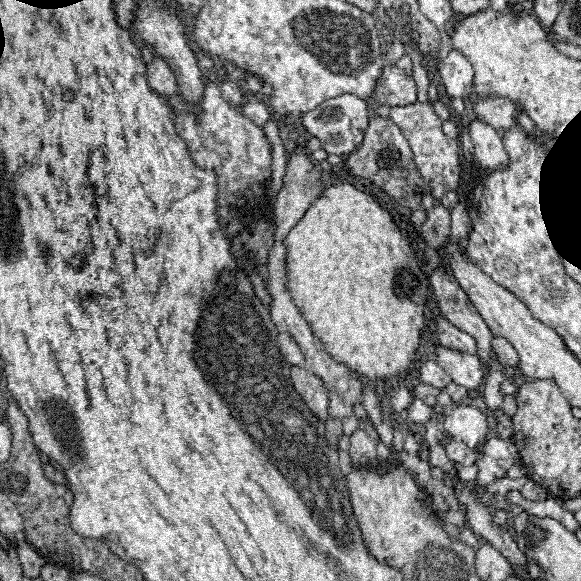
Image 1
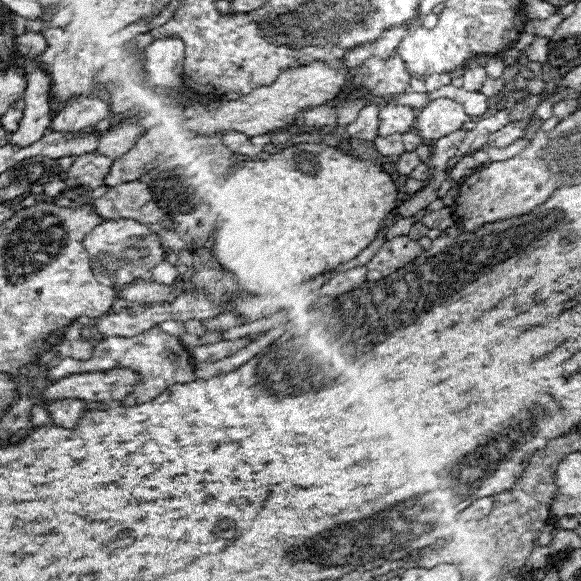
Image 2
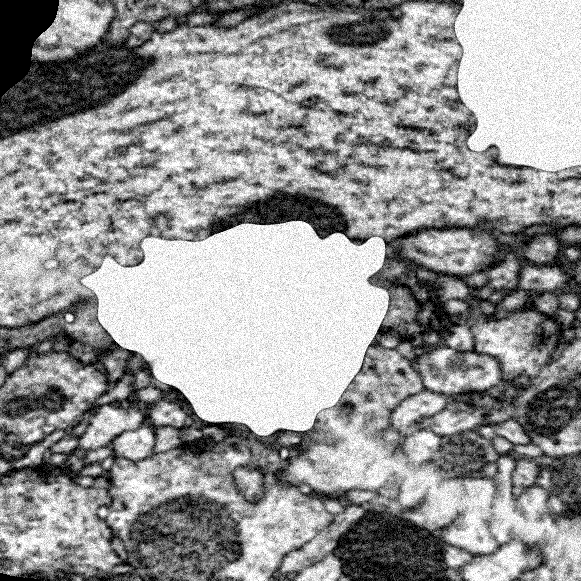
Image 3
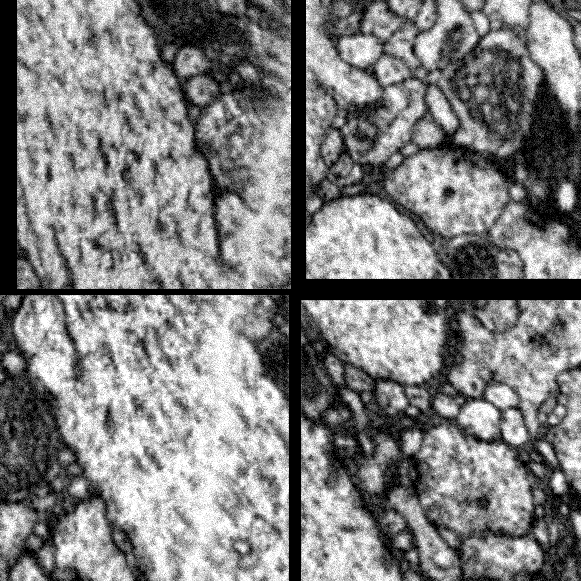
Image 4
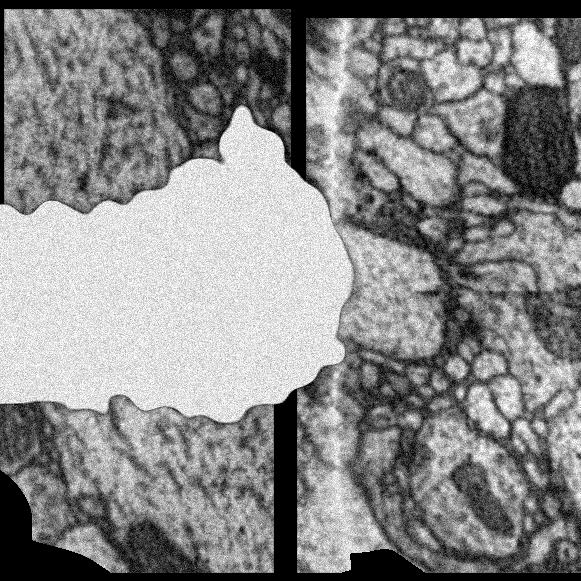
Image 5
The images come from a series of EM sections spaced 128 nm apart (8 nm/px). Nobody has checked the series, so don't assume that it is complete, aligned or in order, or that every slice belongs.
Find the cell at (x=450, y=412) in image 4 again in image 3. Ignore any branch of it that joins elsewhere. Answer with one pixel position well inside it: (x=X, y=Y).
(x=161, y=413)

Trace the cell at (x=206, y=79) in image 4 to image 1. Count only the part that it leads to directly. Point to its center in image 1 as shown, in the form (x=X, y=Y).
(x=231, y=91)

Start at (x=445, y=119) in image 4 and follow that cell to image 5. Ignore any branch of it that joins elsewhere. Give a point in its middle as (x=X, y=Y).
(x=475, y=169)

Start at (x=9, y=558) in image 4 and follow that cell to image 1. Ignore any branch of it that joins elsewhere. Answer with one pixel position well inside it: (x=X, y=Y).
(x=45, y=505)

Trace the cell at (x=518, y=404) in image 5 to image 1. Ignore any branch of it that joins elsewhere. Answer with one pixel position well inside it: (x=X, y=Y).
(x=467, y=369)

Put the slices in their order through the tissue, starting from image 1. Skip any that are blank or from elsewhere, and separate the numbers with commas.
1, 2, 3, 5, 4

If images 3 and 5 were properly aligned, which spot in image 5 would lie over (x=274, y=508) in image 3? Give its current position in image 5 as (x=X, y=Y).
(x=521, y=256)

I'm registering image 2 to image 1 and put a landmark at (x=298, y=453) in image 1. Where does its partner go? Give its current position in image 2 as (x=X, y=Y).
(x=443, y=277)

